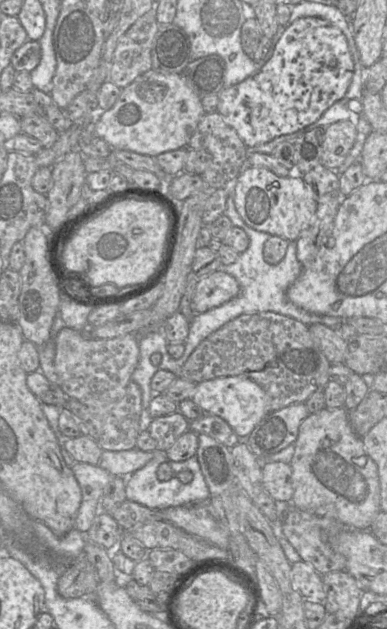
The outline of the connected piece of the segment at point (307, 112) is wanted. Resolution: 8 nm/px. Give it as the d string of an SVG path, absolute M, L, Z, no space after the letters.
M302 17L286 28L272 56L257 72L235 85L224 87L218 93L217 112L236 130L247 147L254 147L316 122L327 109L345 96L353 74L354 63L342 31L327 20Z

